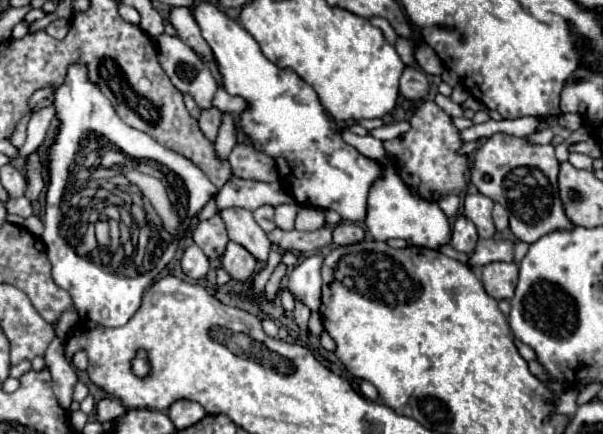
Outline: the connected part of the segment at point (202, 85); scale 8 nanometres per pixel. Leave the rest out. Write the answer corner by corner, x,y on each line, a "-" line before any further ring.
160,34
156,38
160,66
172,80
172,84
184,94
192,94
198,108
210,108
212,96
218,88
208,64
180,38

